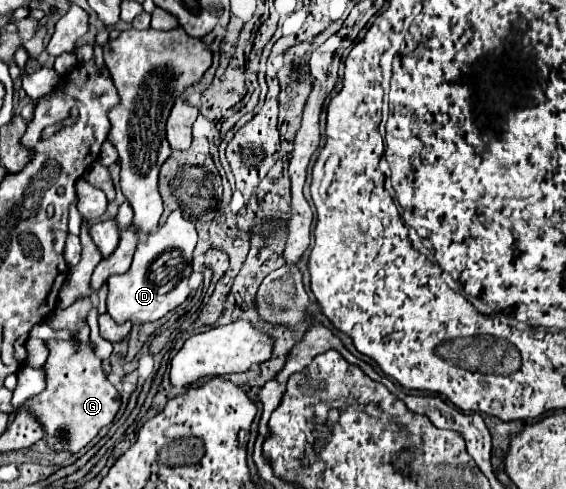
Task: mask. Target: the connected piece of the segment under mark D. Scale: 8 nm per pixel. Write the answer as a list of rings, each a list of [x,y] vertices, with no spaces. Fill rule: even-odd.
[[[176,209],[170,213],[168,221],[154,229],[150,235],[142,237],[134,253],[132,267],[124,275],[114,275],[108,279],[108,315],[118,323],[148,323],[164,317],[168,311],[176,309],[188,297],[188,277],[192,273],[192,251],[196,247],[196,229],[190,219],[182,217]]]

